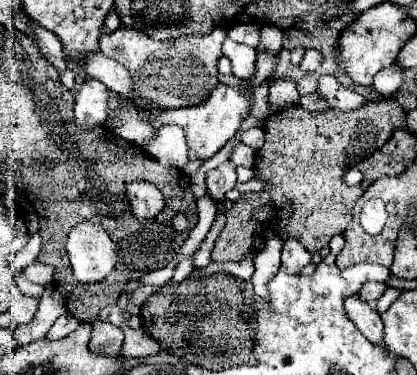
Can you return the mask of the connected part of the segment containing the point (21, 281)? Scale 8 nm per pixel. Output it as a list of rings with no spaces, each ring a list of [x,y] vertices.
[[[23,273],[17,275],[17,287],[19,287],[25,295],[41,295],[41,291],[43,291],[41,285],[35,285],[35,283],[27,281],[27,279],[23,277]]]

